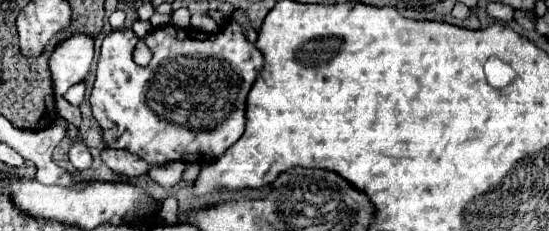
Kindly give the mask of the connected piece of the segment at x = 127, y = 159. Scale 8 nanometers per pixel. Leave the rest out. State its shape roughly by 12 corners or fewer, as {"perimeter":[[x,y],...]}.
{"perimeter":[[104,149],[102,159],[112,171],[140,177],[150,171],[130,151]]}

